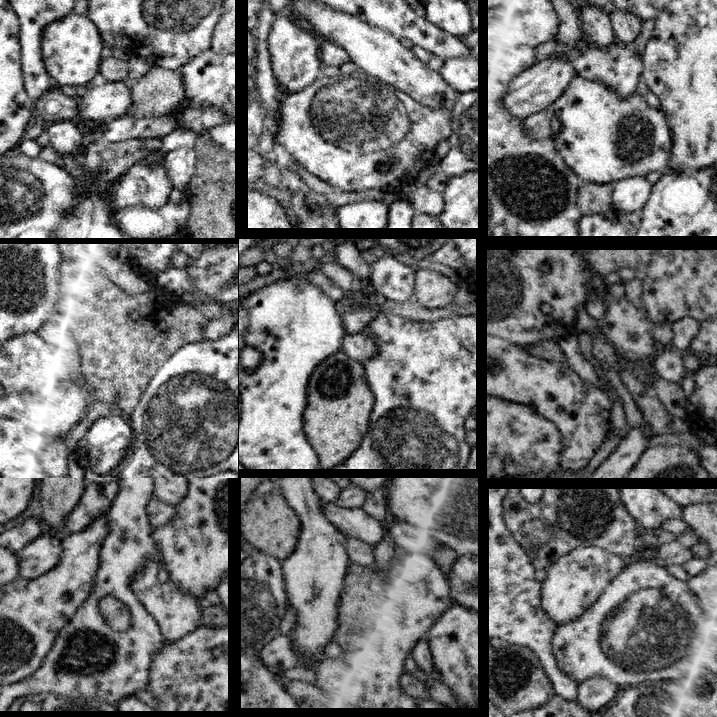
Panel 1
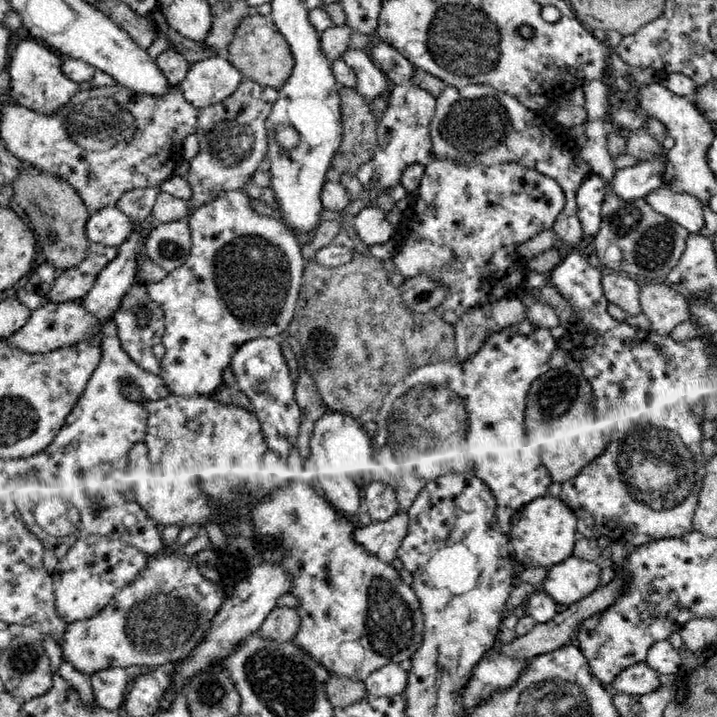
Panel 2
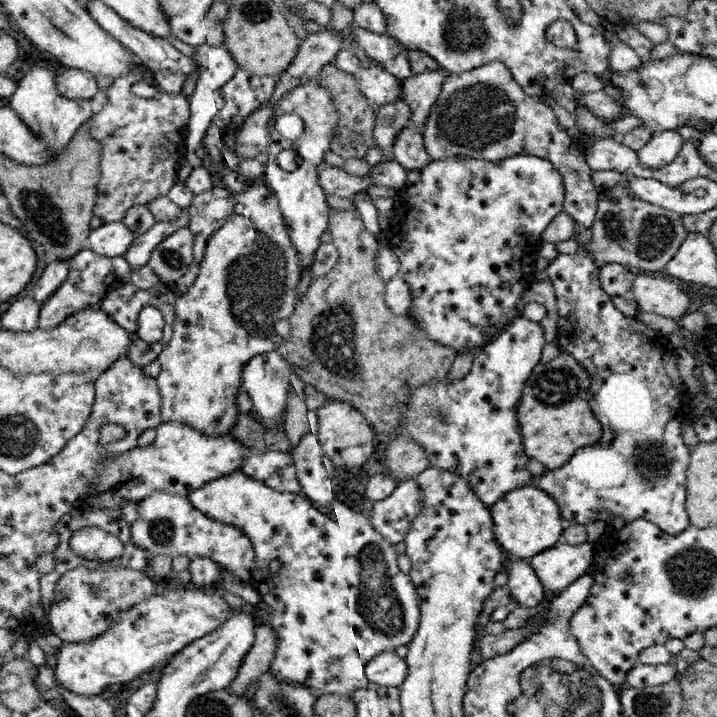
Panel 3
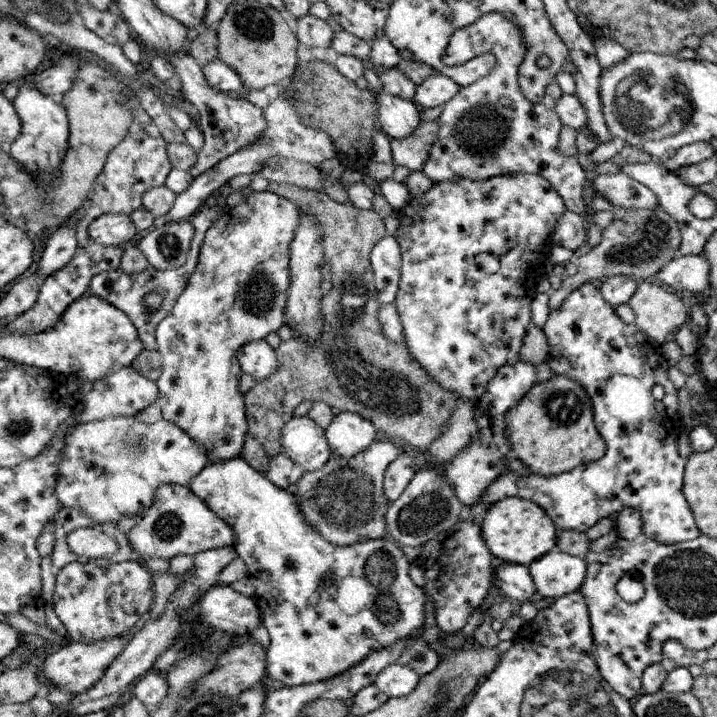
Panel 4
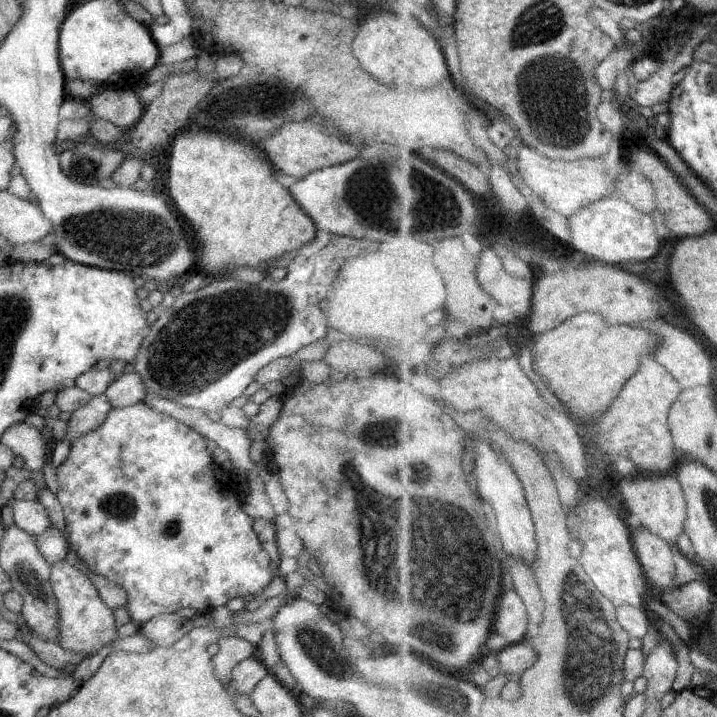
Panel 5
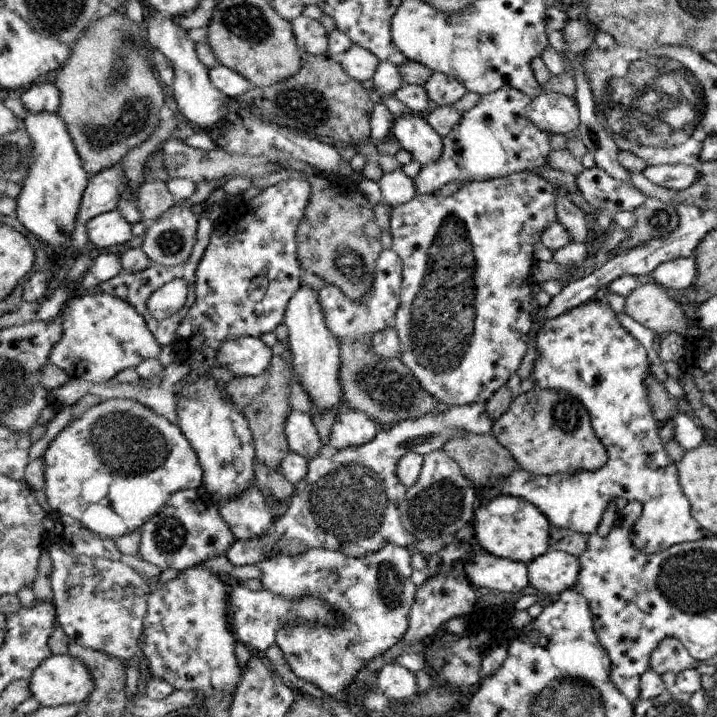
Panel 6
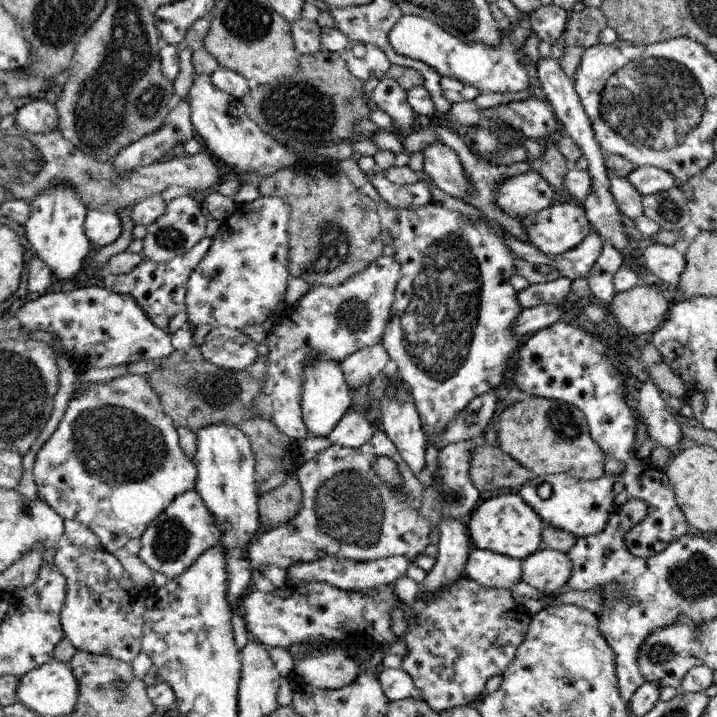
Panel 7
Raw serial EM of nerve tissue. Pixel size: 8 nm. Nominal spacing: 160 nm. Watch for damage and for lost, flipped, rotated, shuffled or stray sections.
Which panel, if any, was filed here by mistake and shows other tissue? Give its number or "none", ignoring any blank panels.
5

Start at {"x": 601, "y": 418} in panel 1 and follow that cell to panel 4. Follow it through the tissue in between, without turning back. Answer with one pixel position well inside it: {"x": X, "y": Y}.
{"x": 490, "y": 129}

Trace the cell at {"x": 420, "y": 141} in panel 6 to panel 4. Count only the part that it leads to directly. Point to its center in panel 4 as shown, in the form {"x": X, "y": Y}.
{"x": 400, "y": 118}

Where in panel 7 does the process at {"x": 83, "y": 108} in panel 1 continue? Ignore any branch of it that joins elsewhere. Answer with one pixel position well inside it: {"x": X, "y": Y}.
{"x": 548, "y": 569}

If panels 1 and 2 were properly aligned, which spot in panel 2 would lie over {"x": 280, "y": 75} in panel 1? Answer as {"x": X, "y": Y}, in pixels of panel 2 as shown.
{"x": 29, "y": 84}

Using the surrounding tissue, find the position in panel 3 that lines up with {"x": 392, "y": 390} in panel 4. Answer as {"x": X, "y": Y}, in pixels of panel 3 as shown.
{"x": 390, "y": 379}

